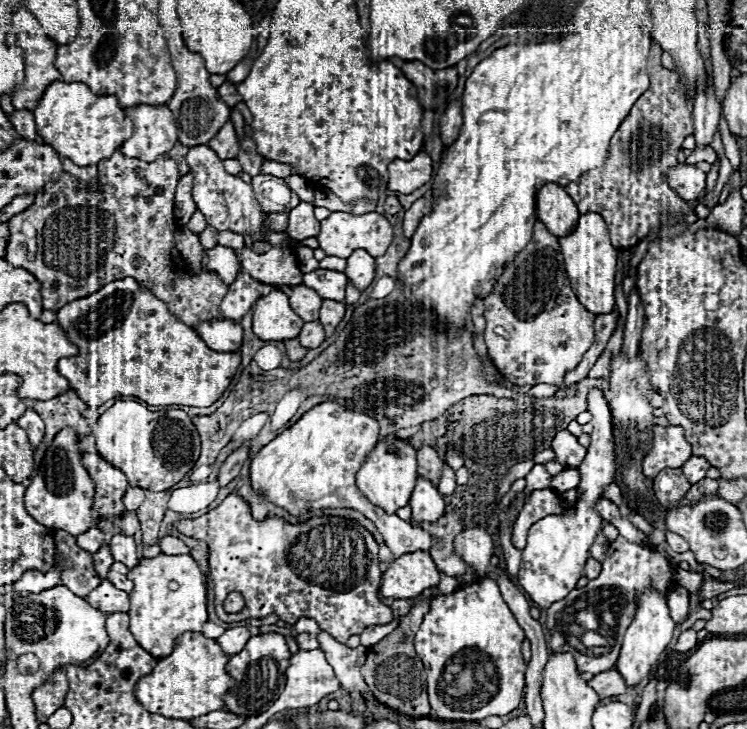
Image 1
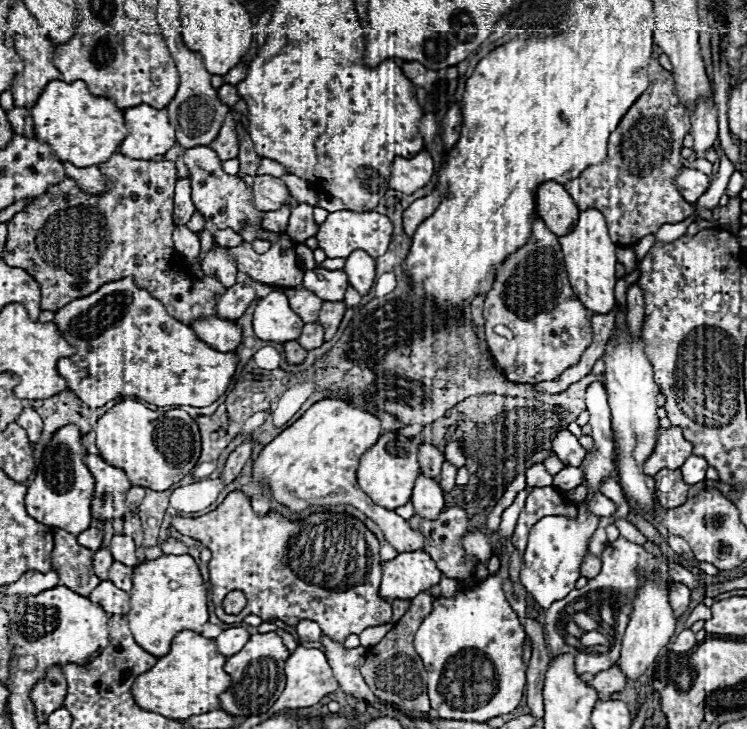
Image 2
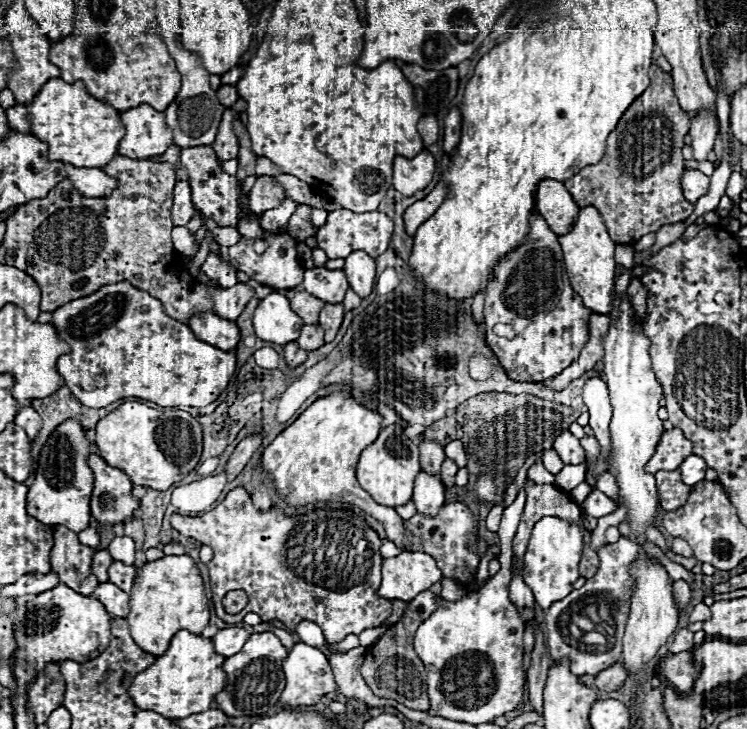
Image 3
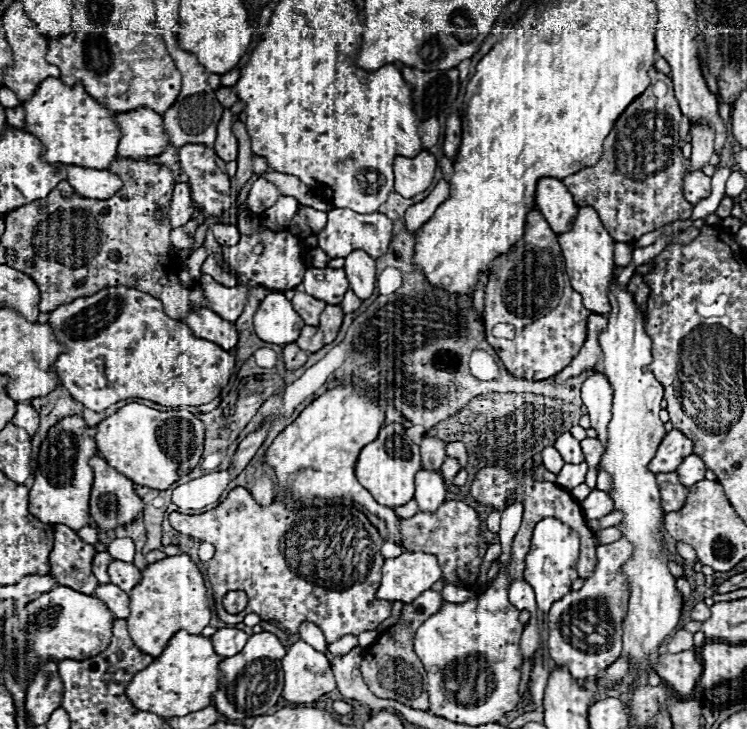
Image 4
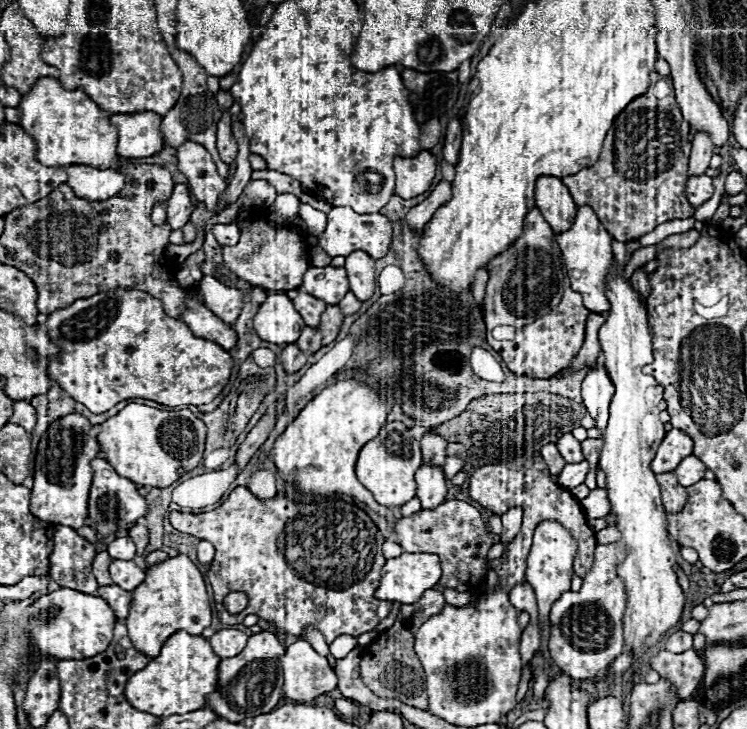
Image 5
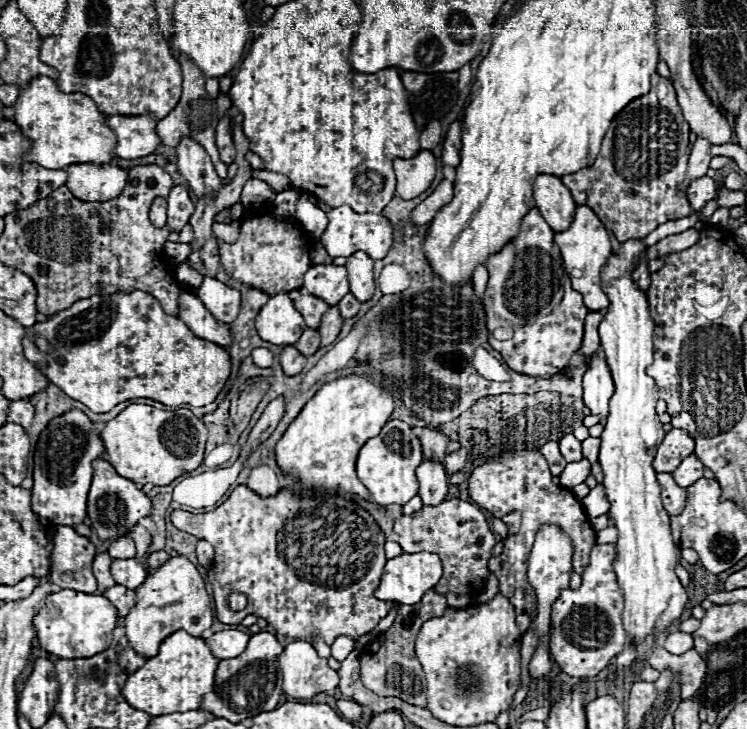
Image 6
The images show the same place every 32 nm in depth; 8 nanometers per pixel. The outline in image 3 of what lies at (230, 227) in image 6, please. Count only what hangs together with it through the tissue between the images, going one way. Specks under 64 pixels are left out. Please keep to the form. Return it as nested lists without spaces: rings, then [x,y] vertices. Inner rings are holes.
[[[214,228],[214,240],[224,246],[224,248],[230,248],[230,246],[236,246],[240,242],[240,234],[236,228]]]

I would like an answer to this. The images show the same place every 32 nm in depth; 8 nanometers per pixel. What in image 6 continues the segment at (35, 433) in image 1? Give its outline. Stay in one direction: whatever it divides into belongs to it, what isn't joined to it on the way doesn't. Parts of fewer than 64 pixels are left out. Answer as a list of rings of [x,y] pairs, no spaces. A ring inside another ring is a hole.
[[[26,400],[12,402],[10,414],[8,414],[8,422],[16,422],[16,424],[24,426],[26,430],[30,430],[32,420],[34,420],[34,406],[30,402],[26,402]]]

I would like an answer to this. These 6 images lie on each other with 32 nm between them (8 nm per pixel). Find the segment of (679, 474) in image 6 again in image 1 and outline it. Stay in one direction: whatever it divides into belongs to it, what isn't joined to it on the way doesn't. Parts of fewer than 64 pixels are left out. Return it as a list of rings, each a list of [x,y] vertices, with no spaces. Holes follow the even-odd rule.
[[[690,456],[690,460],[682,466],[686,478],[688,478],[692,484],[698,482],[698,480],[702,480],[702,478],[706,478],[708,468],[710,468],[710,462],[708,462],[706,458],[702,458],[702,456]]]

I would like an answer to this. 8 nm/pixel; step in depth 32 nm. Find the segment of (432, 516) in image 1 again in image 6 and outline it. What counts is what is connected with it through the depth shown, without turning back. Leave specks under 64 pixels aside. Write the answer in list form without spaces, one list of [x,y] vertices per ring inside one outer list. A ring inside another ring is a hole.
[[[424,460],[416,468],[416,478],[418,478],[418,496],[422,498],[424,506],[436,506],[438,502],[446,500],[448,494],[448,476],[444,470],[444,464]]]

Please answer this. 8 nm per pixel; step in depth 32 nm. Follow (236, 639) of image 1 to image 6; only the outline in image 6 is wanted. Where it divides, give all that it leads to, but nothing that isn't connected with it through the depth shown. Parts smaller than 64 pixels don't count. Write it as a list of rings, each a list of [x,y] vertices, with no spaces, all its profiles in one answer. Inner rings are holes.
[[[222,630],[222,632],[212,634],[212,638],[208,638],[206,642],[216,658],[228,660],[228,658],[236,658],[238,654],[244,652],[248,638],[250,636],[240,630]]]

